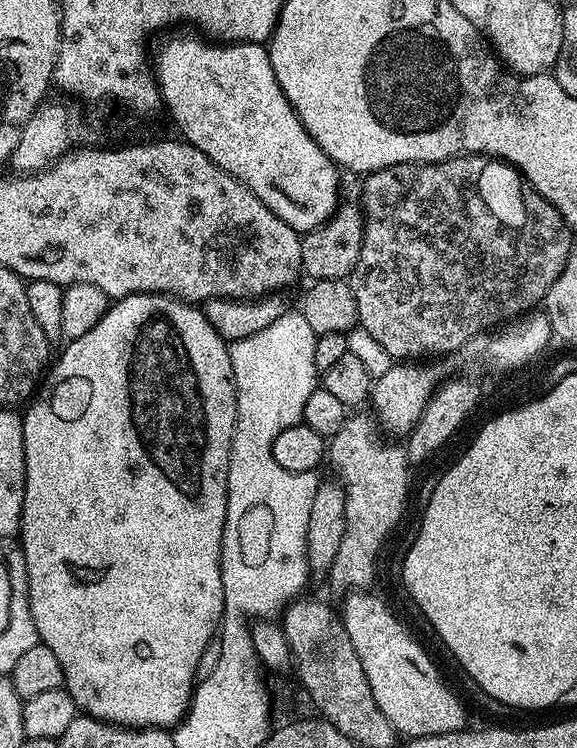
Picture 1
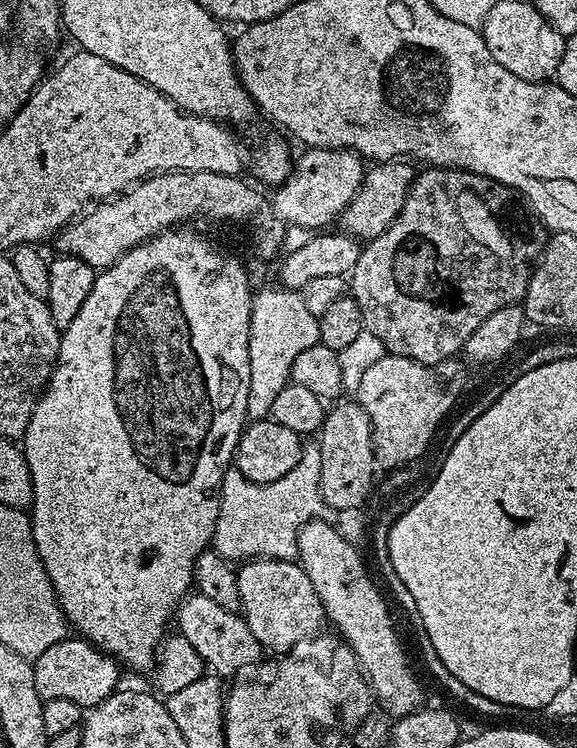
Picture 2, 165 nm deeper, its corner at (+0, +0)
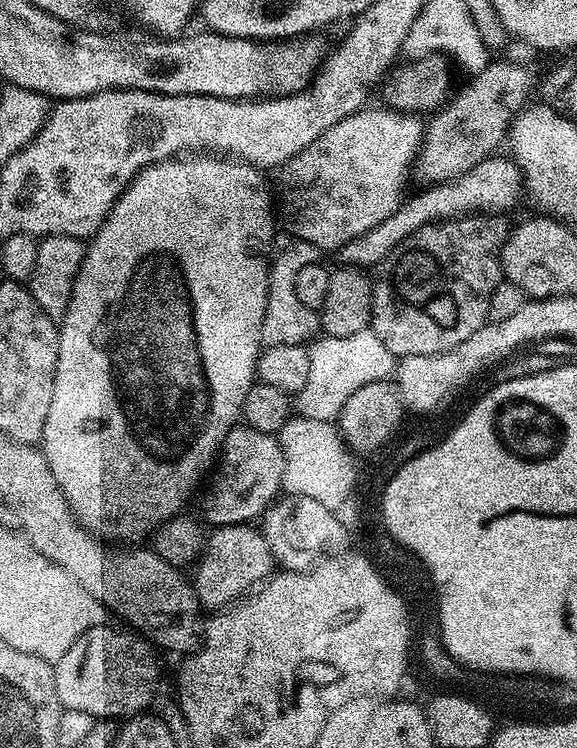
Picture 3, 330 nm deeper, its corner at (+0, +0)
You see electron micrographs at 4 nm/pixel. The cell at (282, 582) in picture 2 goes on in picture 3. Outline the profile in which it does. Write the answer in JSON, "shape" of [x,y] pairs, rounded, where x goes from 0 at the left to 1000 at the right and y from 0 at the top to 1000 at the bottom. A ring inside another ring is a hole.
{"shape":[[[435,699],[383,701],[369,705],[367,711],[359,713],[352,734],[336,754],[336,761],[340,759],[340,775],[336,774],[340,797],[355,814],[374,816],[383,810],[400,810],[432,795],[445,783],[456,782],[473,769],[475,761],[480,758],[478,746],[461,725],[456,710],[449,705],[437,705],[444,703]]]}

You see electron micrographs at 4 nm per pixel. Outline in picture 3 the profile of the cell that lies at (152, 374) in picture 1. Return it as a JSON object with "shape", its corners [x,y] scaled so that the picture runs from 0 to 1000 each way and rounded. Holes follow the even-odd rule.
{"shape":[[[321,206],[310,211],[282,214],[277,219],[263,219],[256,225],[246,225],[239,234],[222,246],[222,253],[201,266],[201,274],[187,285],[180,301],[166,309],[151,328],[146,349],[132,368],[128,388],[121,398],[121,409],[114,414],[111,426],[102,429],[104,467],[101,468],[101,489],[94,505],[94,532],[87,532],[87,553],[80,553],[80,570],[76,571],[76,587],[73,603],[80,618],[87,623],[87,634],[101,644],[128,693],[161,717],[173,718],[182,725],[243,725],[258,714],[270,710],[277,702],[291,697],[298,690],[314,683],[312,679],[326,668],[326,662],[340,652],[347,640],[352,643],[362,635],[364,627],[376,619],[381,598],[388,595],[388,587],[399,574],[411,571],[418,560],[416,549],[419,537],[426,532],[426,521],[440,512],[444,503],[444,480],[454,469],[451,448],[454,447],[454,425],[461,420],[461,398],[464,397],[464,361],[468,357],[468,341],[464,336],[471,332],[471,294],[475,299],[475,262],[468,255],[468,246],[458,242],[459,231],[437,219],[423,219],[418,214],[390,211],[380,206]]]}

